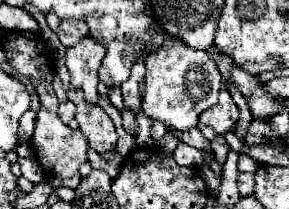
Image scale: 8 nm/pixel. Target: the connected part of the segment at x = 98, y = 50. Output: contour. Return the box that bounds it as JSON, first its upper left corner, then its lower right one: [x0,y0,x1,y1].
[66,37,106,107]

